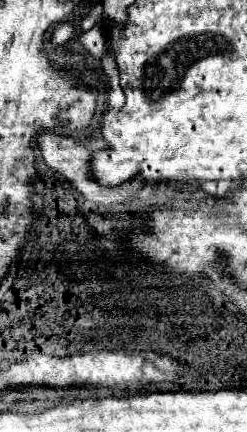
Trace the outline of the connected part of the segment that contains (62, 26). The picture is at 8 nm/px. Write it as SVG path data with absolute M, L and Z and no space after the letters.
M59 23L54 27L50 43L52 45L62 45L69 40L77 38L77 33L68 23Z

